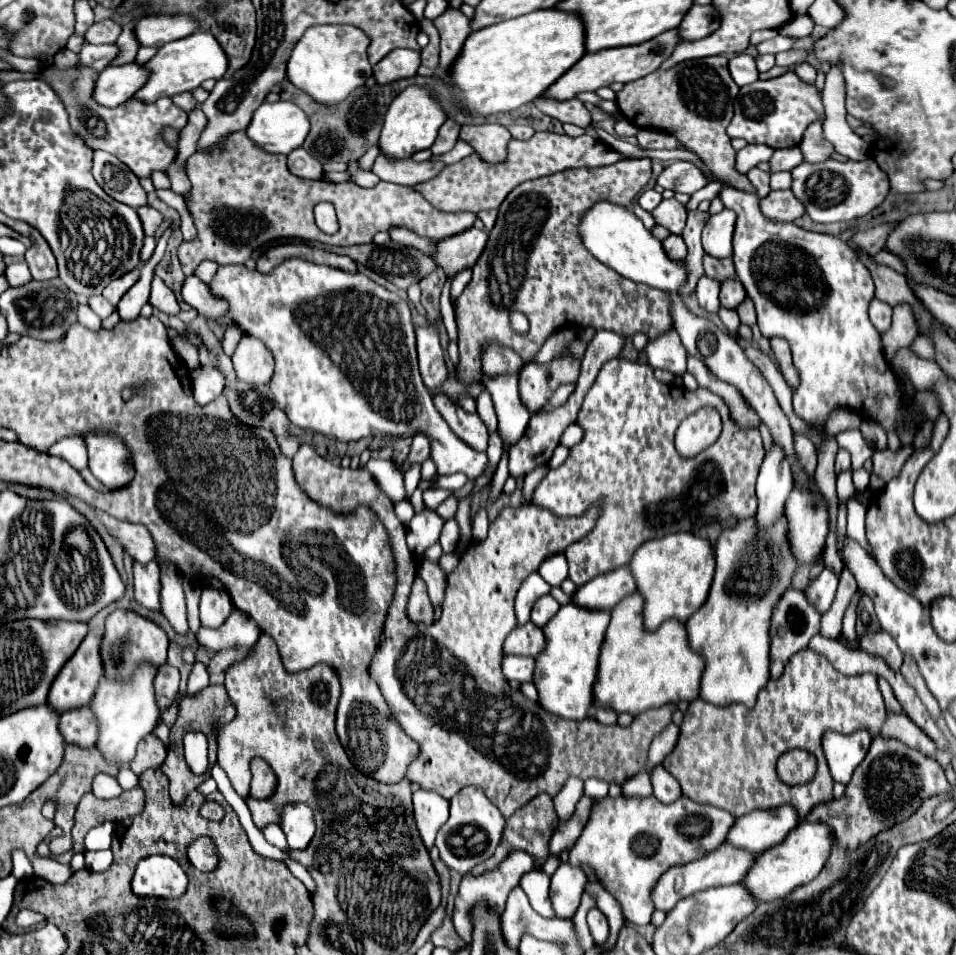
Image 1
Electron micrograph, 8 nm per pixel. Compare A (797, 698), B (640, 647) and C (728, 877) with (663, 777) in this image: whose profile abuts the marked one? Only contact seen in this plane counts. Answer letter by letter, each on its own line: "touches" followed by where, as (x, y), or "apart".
A: touches (673, 776)
B: apart
C: apart

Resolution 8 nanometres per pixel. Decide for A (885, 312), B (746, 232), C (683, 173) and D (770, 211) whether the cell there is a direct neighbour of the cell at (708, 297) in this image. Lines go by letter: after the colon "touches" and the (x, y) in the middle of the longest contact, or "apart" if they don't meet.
A: apart
B: apart
C: apart
D: apart

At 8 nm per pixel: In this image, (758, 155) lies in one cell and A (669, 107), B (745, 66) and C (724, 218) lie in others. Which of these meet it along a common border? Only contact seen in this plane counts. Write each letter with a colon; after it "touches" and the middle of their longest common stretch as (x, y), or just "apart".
A: touches (736, 168)
B: apart
C: apart

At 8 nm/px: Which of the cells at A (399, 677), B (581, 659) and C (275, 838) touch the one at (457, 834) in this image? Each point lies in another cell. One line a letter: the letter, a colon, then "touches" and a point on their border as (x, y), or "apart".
A: touches (485, 796)
B: apart
C: apart

